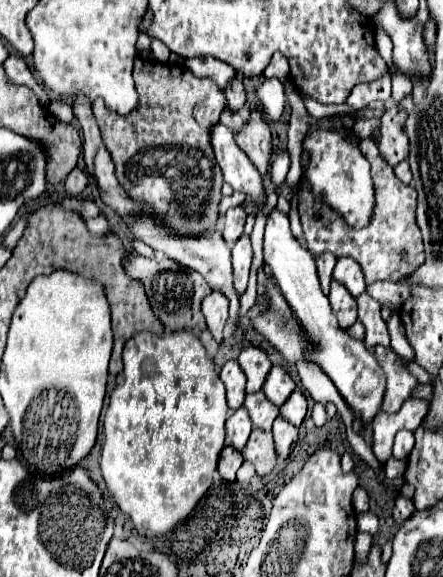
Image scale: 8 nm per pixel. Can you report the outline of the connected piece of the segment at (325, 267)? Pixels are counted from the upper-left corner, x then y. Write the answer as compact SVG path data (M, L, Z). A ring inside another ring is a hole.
M321 254L315 258L317 260L317 272L319 272L319 280L321 280L321 288L325 295L329 294L329 284L331 284L331 272L335 268L337 258L331 254Z

